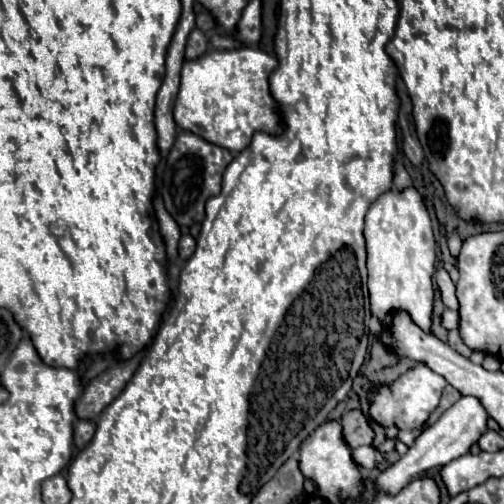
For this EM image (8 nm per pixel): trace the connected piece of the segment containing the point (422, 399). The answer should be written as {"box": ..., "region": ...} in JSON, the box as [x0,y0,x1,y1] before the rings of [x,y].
{"box":[367,364,447,430],"region":[[[417,364],[409,368],[405,374],[401,374],[393,384],[381,390],[373,390],[371,396],[367,396],[367,402],[369,402],[367,416],[373,424],[379,424],[383,428],[389,428],[389,426],[397,426],[399,430],[421,428],[429,420],[431,412],[437,408],[445,386],[447,382],[443,376],[439,376],[425,364]]]}

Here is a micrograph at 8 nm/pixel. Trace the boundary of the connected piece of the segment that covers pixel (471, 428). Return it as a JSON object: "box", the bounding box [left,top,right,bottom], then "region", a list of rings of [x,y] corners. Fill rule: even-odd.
{"box":[375,396,489,494],"region":[[[461,396],[449,410],[445,410],[441,414],[441,418],[431,424],[429,428],[425,428],[413,442],[413,446],[409,448],[409,452],[405,456],[401,456],[393,466],[389,466],[387,470],[383,470],[377,480],[375,480],[375,492],[377,494],[397,494],[401,492],[407,484],[411,484],[413,480],[417,480],[421,474],[425,474],[431,468],[437,466],[445,466],[453,460],[457,460],[459,456],[469,454],[471,446],[479,442],[481,434],[487,432],[487,420],[489,414],[483,408],[479,398],[473,396]]]}

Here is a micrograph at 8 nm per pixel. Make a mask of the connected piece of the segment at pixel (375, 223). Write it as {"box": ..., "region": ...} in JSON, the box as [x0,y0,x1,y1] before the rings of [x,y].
{"box":[365,186,435,332],"region":[[[413,186],[401,192],[389,190],[373,202],[365,216],[365,240],[371,312],[381,322],[383,332],[391,330],[393,316],[399,312],[407,312],[413,324],[417,324],[423,332],[431,332],[435,300],[435,238],[431,230],[431,218]]]}

